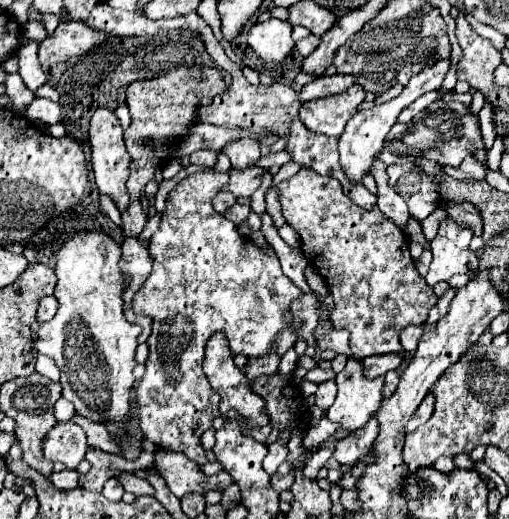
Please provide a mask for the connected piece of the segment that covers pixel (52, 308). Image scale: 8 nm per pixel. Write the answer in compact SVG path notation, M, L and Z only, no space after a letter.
M47 295L39 301L39 311L37 311L37 321L47 321L55 315L57 311L57 297L55 295Z

